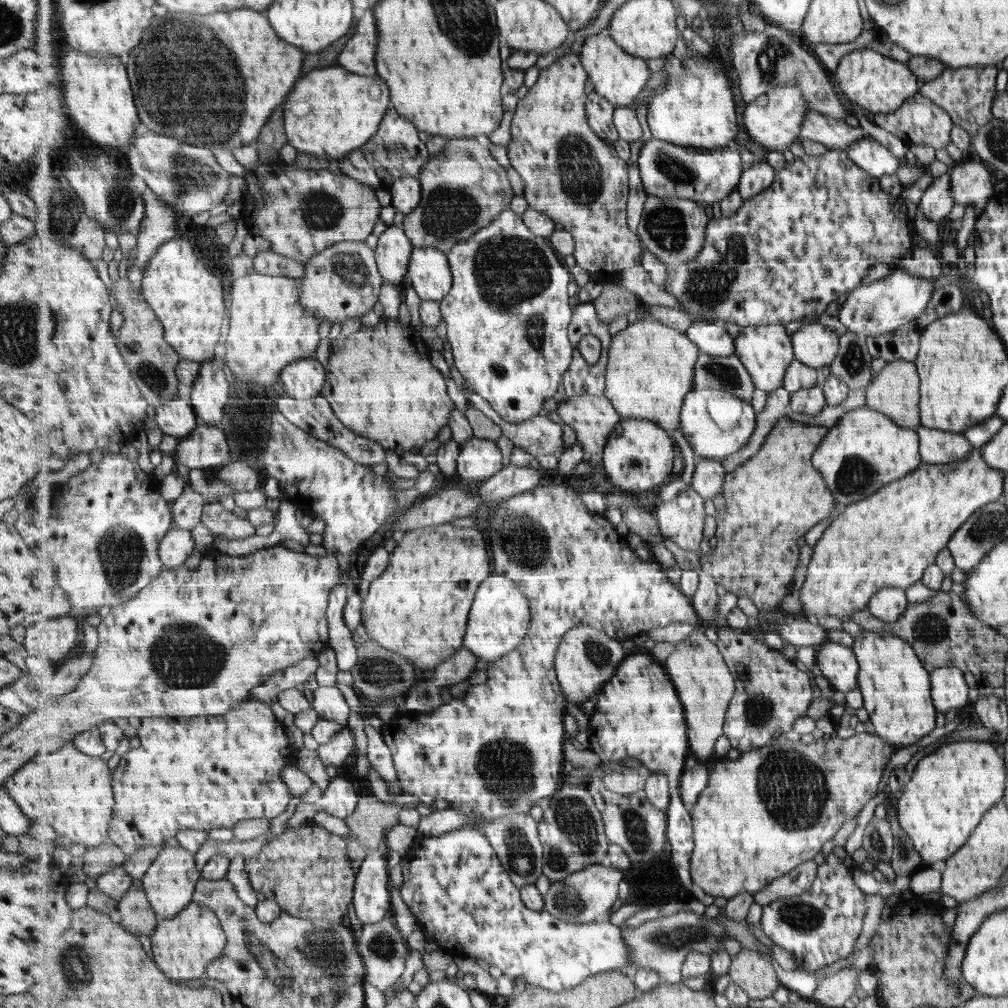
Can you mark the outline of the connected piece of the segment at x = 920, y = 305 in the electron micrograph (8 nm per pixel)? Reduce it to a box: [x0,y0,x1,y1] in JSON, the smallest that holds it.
[837,269,935,337]

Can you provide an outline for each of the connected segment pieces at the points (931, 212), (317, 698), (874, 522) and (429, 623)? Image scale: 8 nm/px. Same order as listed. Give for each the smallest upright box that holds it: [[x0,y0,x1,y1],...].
[[917,173,953,225],[312,686,351,725],[800,447,1002,622],[362,523,494,669]]

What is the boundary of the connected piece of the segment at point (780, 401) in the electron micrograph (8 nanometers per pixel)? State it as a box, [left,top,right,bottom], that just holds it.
[721,387,792,472]

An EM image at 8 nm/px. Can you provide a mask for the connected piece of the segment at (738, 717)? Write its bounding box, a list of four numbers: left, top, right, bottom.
[717,628,815,753]

